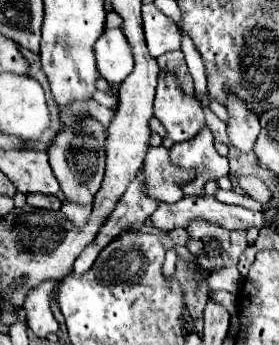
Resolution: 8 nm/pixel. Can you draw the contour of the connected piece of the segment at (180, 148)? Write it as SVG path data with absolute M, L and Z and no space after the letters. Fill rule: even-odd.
M208 128L188 142L174 144L170 150L170 162L192 174L190 182L180 184L185 195L202 194L206 182L220 176L228 176L228 158L214 150L214 138Z

